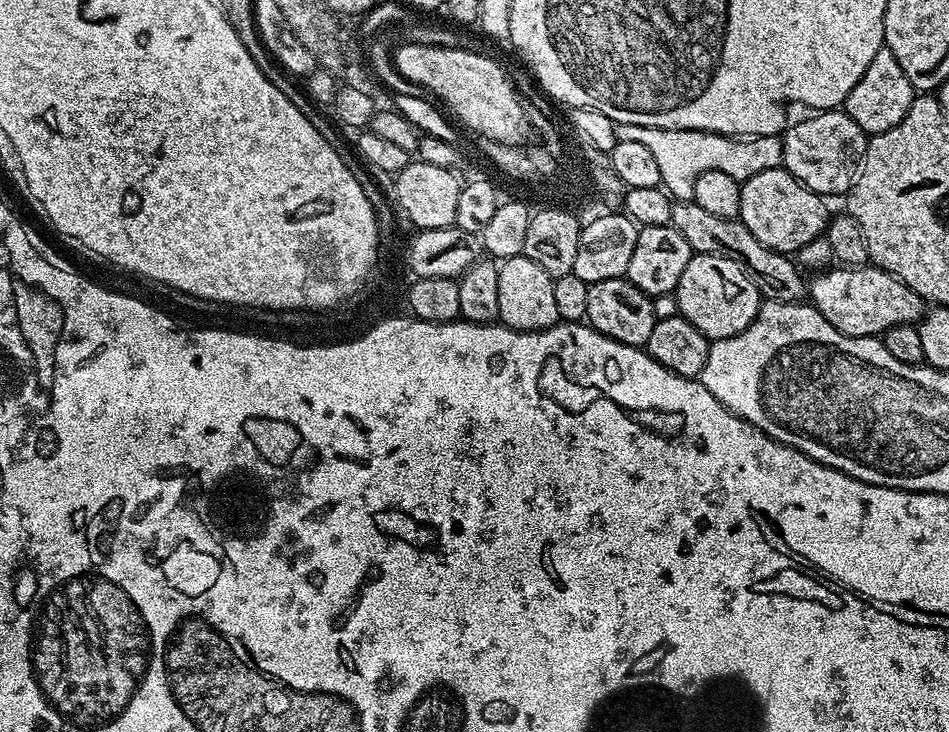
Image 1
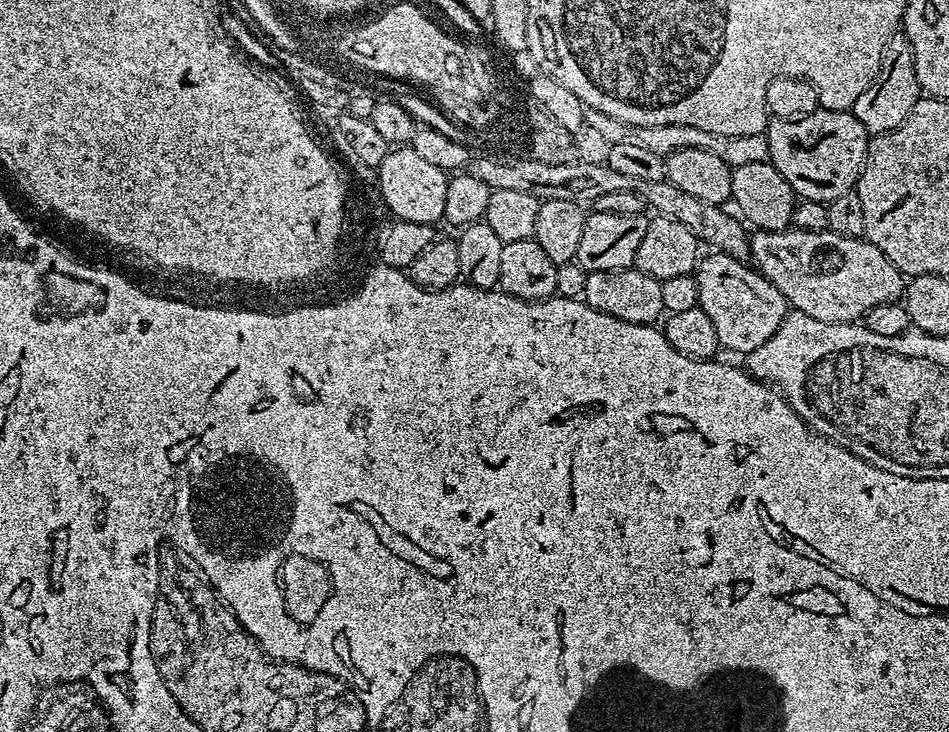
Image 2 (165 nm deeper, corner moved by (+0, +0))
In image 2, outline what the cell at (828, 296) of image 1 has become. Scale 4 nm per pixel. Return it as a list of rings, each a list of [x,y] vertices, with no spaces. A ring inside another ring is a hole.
[[[785,230],[783,232],[762,232],[753,231],[750,236],[750,260],[756,271],[761,272],[765,278],[774,286],[778,286],[778,290],[787,298],[789,305],[795,311],[802,314],[810,314],[810,318],[814,318],[818,322],[826,322],[827,324],[851,324],[865,317],[871,308],[882,306],[883,304],[897,303],[904,295],[906,287],[906,277],[903,272],[899,272],[890,262],[890,258],[886,258],[886,254],[882,254],[882,250],[878,250],[878,246],[874,246],[867,238],[855,240],[854,238],[846,238],[837,232],[805,232],[803,230]]]

